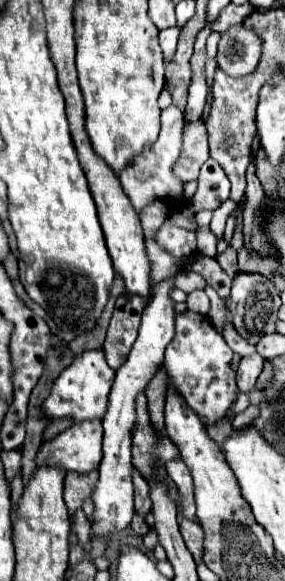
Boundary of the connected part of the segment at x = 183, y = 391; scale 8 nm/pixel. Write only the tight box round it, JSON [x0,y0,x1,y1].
[164,312,236,426]

